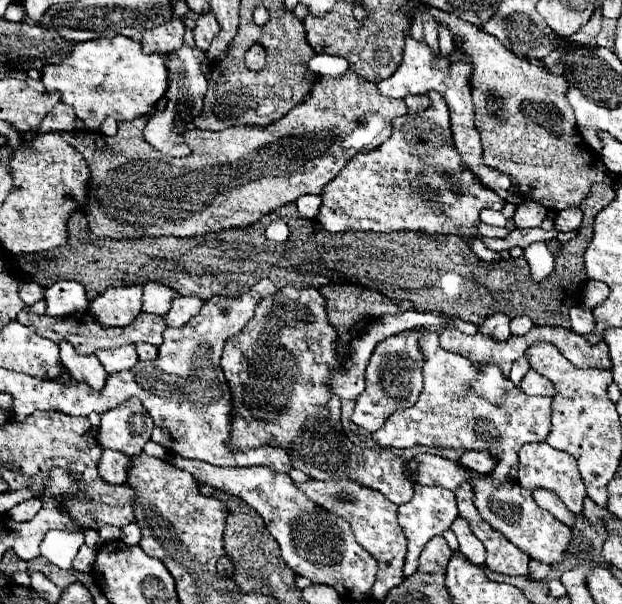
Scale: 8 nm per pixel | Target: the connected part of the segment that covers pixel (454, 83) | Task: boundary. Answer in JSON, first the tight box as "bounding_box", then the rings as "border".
{"bounding_box":[377,34,523,204],"border":[[[407,34],[407,44],[405,44],[405,56],[401,66],[397,68],[397,72],[387,78],[387,80],[379,80],[377,88],[383,96],[391,96],[391,98],[399,98],[399,94],[409,94],[409,78],[411,76],[423,76],[421,80],[421,90],[429,92],[429,90],[437,90],[447,106],[451,108],[451,130],[453,130],[453,138],[455,138],[455,146],[457,150],[461,150],[463,156],[463,164],[471,166],[471,172],[491,190],[495,190],[499,196],[503,196],[507,202],[511,204],[521,204],[523,198],[519,196],[521,192],[517,190],[517,186],[511,182],[511,176],[501,174],[495,168],[489,168],[487,164],[483,164],[483,146],[481,146],[481,138],[479,132],[475,130],[473,124],[473,102],[471,102],[471,92],[469,92],[469,78],[471,78],[471,64],[465,56],[461,56],[459,50],[453,50],[451,60],[447,60],[445,56],[433,56],[429,46],[415,42],[409,34]]]}

